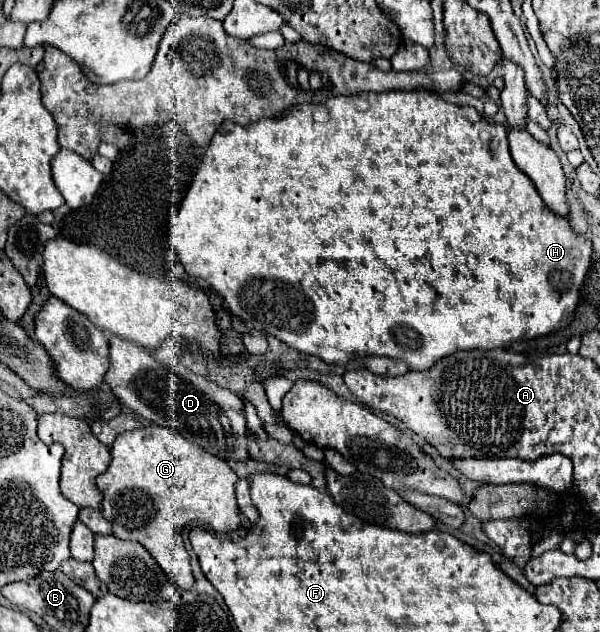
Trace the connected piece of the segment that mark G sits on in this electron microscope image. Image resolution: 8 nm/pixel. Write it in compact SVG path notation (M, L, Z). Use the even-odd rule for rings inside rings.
M149 425L137 431L121 433L111 447L111 465L105 473L97 477L97 487L103 491L101 513L113 525L113 535L119 539L131 539L141 543L151 557L169 573L179 589L193 589L195 579L189 565L189 555L183 547L179 525L189 519L203 519L217 533L227 533L239 527L239 509L235 501L235 481L237 475L227 461L215 457L209 451L203 451L197 445L191 445L179 433L165 427Z

